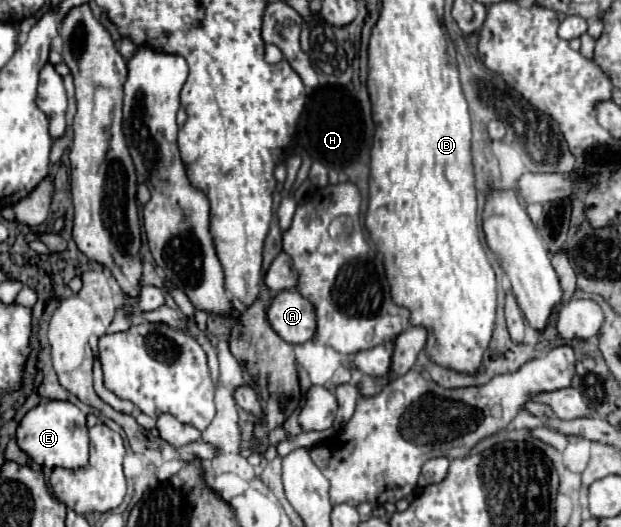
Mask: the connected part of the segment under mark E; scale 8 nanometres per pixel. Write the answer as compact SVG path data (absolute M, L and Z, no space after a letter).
M43 401L35 409L27 411L23 421L17 429L17 443L19 447L41 467L67 467L79 469L89 461L89 435L87 435L87 421L85 413L69 403L69 401Z

